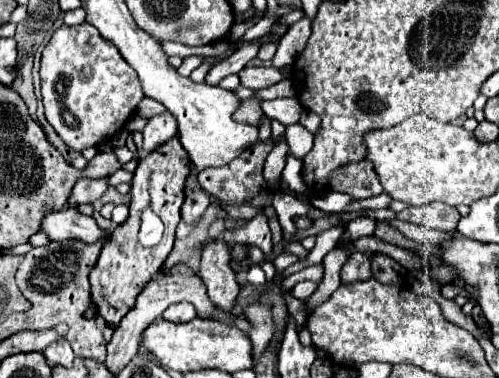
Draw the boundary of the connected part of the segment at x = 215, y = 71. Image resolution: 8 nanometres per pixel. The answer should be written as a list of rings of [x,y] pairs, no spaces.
[[[254,42],[254,44],[244,44],[244,46],[238,48],[228,60],[216,64],[216,66],[206,74],[206,80],[204,80],[204,82],[210,84],[210,86],[218,86],[218,82],[220,82],[224,76],[228,76],[228,74],[238,74],[238,72],[248,64],[248,60],[256,56],[256,52],[258,52],[258,44],[256,44],[256,42]]]

